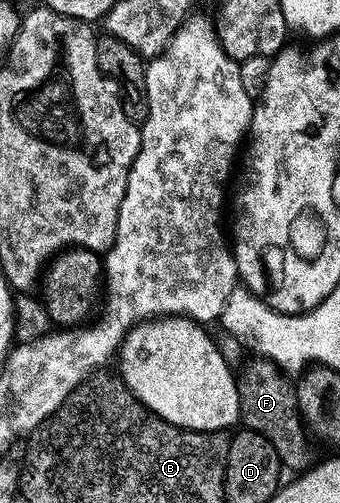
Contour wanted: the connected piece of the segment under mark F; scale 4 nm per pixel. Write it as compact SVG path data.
M257 356L244 370L239 370L240 387L240 421L247 428L258 431L278 451L283 468L303 471L313 464L314 458L308 450L309 434L300 418L300 408L293 382L289 380L283 369L266 357Z

